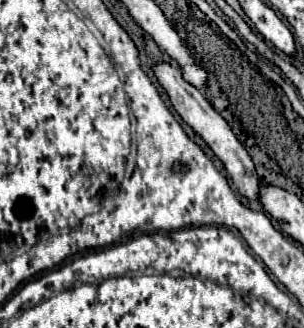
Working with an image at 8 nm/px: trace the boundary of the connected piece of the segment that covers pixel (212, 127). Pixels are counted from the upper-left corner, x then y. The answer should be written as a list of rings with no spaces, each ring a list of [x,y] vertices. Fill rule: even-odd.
[[[159,63],[159,65],[153,65],[151,69],[153,69],[159,85],[165,89],[165,93],[167,93],[171,105],[175,107],[175,111],[183,117],[183,121],[187,125],[193,127],[195,133],[199,133],[203,137],[203,141],[213,149],[213,153],[217,155],[217,159],[223,163],[225,171],[229,173],[235,189],[237,189],[237,193],[243,195],[243,197],[247,197],[247,199],[251,199],[251,201],[259,199],[259,187],[261,187],[261,183],[259,183],[259,177],[255,173],[253,161],[251,161],[249,153],[245,151],[245,147],[235,137],[235,133],[231,131],[231,127],[227,125],[227,121],[213,109],[213,105],[205,99],[205,95],[199,89],[195,89],[193,85],[189,85],[181,77],[181,71],[179,69],[171,67],[169,63]]]

